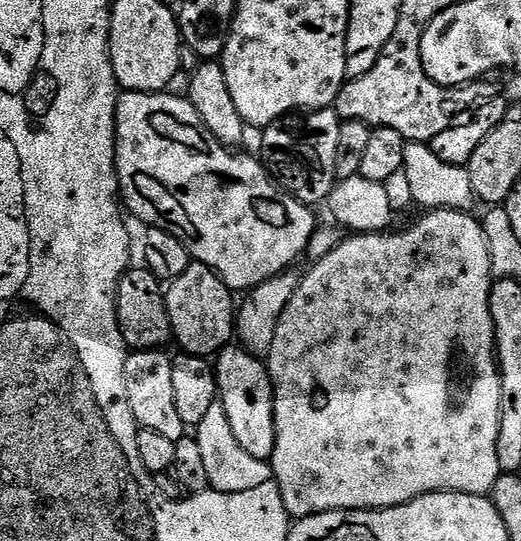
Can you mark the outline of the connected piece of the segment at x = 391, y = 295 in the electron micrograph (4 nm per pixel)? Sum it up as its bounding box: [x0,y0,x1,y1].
[267,210,503,520]

